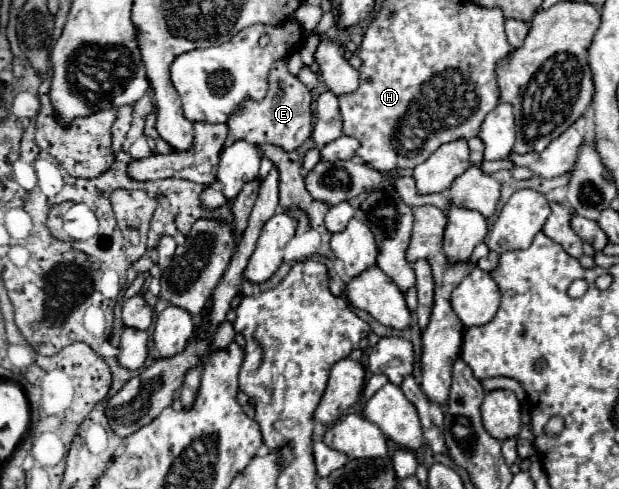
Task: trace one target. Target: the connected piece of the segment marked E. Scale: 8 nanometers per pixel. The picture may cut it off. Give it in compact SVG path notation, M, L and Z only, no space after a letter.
M279 60L271 68L271 84L267 96L259 104L247 104L239 116L231 116L227 122L231 136L227 144L235 140L251 140L257 144L277 144L283 150L299 148L311 136L311 90L287 70L287 62Z

